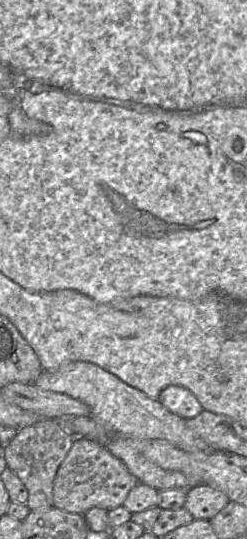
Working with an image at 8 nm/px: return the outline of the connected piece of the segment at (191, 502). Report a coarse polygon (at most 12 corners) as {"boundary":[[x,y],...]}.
{"boundary":[[207,485],[186,490],[184,508],[194,519],[211,520],[230,503]]}

